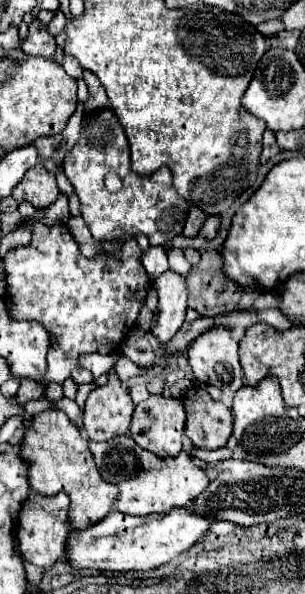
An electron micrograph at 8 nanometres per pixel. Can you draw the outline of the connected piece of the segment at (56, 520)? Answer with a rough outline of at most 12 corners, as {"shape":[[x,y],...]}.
{"shape":[[30,495],[18,523],[22,557],[54,567],[68,549],[70,499]]}

